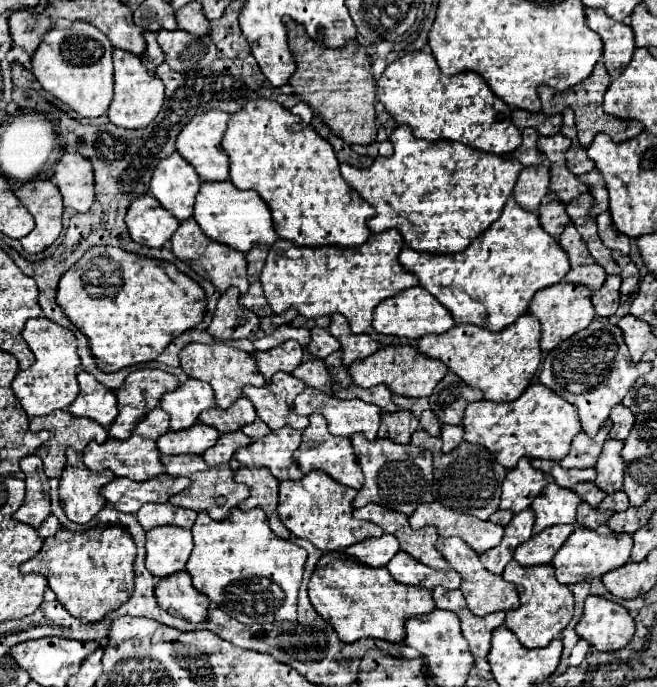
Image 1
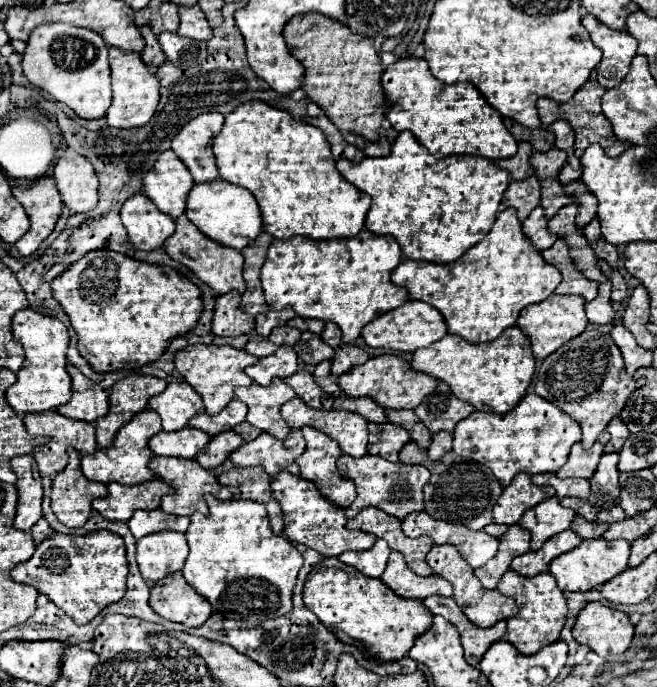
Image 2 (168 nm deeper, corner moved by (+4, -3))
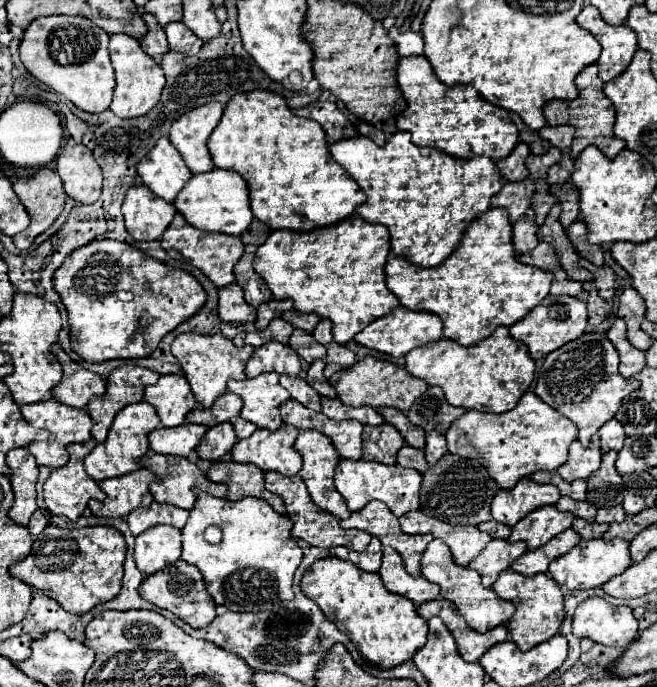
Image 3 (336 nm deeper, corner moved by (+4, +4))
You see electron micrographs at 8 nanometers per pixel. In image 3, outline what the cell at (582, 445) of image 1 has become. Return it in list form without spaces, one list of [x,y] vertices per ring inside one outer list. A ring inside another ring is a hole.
[[[574,441],[570,445],[568,461],[558,469],[558,475],[568,483],[572,483],[574,479],[588,479],[600,467],[600,459],[602,451],[598,445],[590,445],[588,449],[584,449],[580,441]]]

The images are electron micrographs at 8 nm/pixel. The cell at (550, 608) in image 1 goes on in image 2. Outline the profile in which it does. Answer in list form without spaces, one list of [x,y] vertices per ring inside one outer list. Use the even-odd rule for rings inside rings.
[[[508,570],[502,576],[502,580],[498,582],[498,590],[506,596],[512,596],[520,608],[520,612],[508,620],[508,632],[506,632],[506,640],[510,644],[514,644],[520,654],[524,654],[524,656],[534,654],[540,648],[544,648],[560,638],[560,630],[562,630],[562,626],[566,622],[566,614],[568,614],[566,596],[548,572],[532,576],[532,578],[524,578],[524,576],[516,574],[514,570]]]

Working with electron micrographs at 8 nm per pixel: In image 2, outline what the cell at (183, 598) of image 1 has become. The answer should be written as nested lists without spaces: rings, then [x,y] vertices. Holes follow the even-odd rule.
[[[174,572],[156,582],[150,590],[150,606],[166,620],[180,622],[186,628],[202,626],[210,614],[212,606],[202,598],[182,576]]]

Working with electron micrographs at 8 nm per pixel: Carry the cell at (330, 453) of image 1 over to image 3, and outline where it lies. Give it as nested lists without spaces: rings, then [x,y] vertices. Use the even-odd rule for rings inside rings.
[[[300,431],[298,435],[298,441],[296,441],[296,449],[300,451],[302,455],[302,469],[300,469],[300,477],[304,479],[308,491],[310,491],[310,497],[312,501],[322,507],[324,511],[330,511],[334,513],[338,519],[344,519],[350,515],[350,509],[344,501],[344,497],[338,493],[336,485],[334,485],[334,469],[340,461],[340,455],[336,453],[332,441],[328,441],[328,437],[324,437],[322,433],[316,433],[316,431]]]

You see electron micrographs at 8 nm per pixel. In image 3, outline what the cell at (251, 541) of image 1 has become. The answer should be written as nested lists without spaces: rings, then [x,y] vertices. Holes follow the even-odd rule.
[[[198,493],[196,505],[190,511],[190,519],[182,529],[182,559],[200,569],[206,591],[214,597],[216,605],[224,605],[230,611],[268,611],[282,601],[292,601],[292,579],[294,571],[302,561],[302,549],[290,535],[292,521],[286,515],[276,513],[268,501],[256,497],[244,497],[228,501]]]

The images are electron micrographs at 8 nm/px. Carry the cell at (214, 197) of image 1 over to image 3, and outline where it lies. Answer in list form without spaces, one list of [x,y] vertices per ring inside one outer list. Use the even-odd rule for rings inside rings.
[[[212,169],[208,173],[192,175],[192,179],[178,193],[174,205],[186,217],[186,221],[190,225],[200,227],[204,231],[220,231],[220,233],[228,233],[228,235],[236,235],[236,237],[240,237],[254,219],[252,209],[250,209],[248,187],[246,187],[242,175],[236,171]]]

